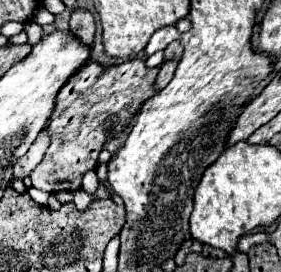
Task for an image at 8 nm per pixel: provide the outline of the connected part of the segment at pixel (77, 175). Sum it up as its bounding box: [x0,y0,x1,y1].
[29,58,159,192]

